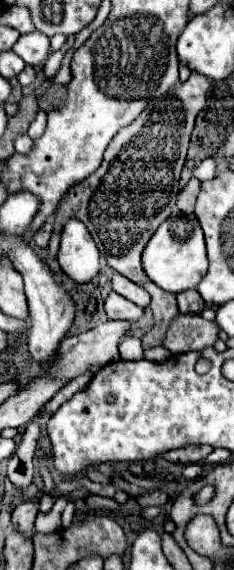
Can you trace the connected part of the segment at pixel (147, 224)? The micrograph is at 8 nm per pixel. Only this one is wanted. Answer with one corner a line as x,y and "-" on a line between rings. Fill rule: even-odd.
190,74
186,82
176,84
166,96
152,100
150,106
130,126
122,128
112,138
104,152
100,168
84,178
84,182
74,184
68,190
66,200
56,210
54,232
48,246
52,256
56,256
58,252
60,232
66,220
74,216
76,220
86,224
106,264
134,284
146,288
152,296
150,308
154,312
156,324
154,330
142,336
144,350
162,346
162,338
166,338
166,326
170,326
172,318
178,314
178,308
174,294
164,292
146,276
140,256
156,228
174,212
174,198
180,192
180,170
186,160
194,120
196,114
206,106
206,92
210,88
212,84
206,76

